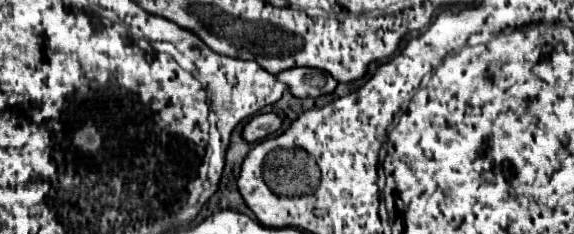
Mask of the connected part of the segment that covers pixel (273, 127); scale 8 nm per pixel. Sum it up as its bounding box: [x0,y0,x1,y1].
[242,114,282,142]

